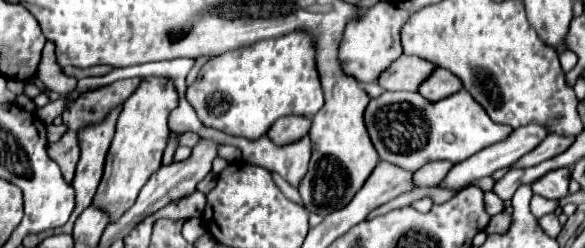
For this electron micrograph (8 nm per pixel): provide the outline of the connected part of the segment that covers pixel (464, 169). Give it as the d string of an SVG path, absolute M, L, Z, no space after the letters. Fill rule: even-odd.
M532 122L528 126L522 126L522 128L514 130L506 140L502 140L502 142L490 146L490 148L484 148L482 152L470 156L470 160L464 160L462 164L452 166L450 172L446 174L446 178L438 184L438 188L444 188L444 190L460 190L460 188L470 186L474 180L480 180L484 176L492 176L496 170L506 168L506 166L512 166L518 158L522 158L524 154L528 154L530 150L534 150L544 136L546 136L546 130L540 124L536 124L536 122Z

